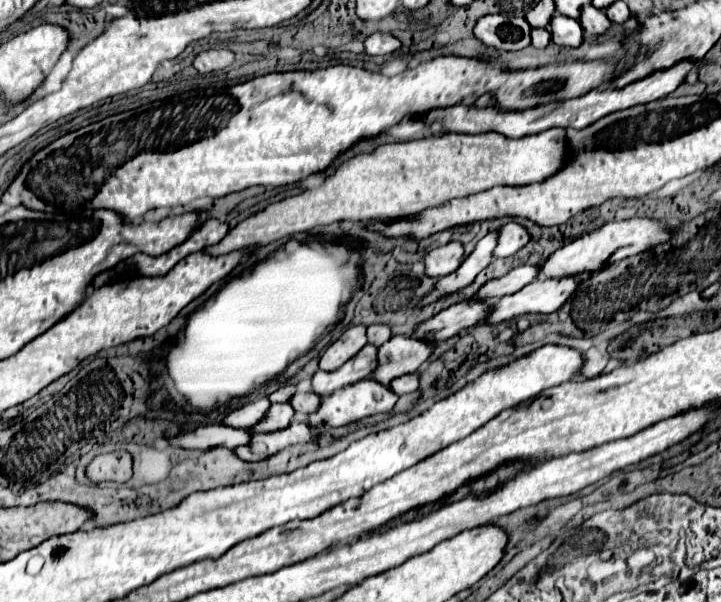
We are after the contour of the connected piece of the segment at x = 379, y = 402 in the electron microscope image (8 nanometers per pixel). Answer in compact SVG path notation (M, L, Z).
M366 378L326 396L320 410L316 414L310 414L308 424L314 428L322 424L346 426L378 412L390 412L398 398L400 396L392 392L390 386Z

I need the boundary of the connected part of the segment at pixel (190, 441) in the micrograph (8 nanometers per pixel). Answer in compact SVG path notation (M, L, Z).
M216 424L216 426L200 426L192 432L184 432L176 438L172 438L170 444L178 446L178 448L198 448L198 450L208 450L208 448L216 448L216 446L238 448L238 446L248 444L250 438L252 438L252 434L244 428Z

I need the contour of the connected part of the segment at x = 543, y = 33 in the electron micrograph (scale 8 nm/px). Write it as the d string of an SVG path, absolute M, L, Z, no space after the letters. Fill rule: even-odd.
M532 28L532 46L546 48L550 42L550 32L546 28Z

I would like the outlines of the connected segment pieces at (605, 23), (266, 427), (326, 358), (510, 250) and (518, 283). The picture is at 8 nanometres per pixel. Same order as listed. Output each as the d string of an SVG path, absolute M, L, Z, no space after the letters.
M588 4L588 6L584 6L584 10L582 10L580 24L582 24L582 28L584 28L586 34L598 36L598 34L604 34L604 32L610 28L612 22L608 20L608 16L606 16L604 10L598 10L598 8L594 8L592 4Z
M286 402L286 404L272 404L270 406L270 414L268 418L264 418L264 422L256 428L250 428L254 434L258 432L272 432L272 430L280 430L286 428L294 418L294 408Z
M364 324L348 328L334 344L328 346L328 350L324 352L324 356L320 360L320 368L328 370L328 372L340 368L354 354L358 354L358 350L364 348L366 344L368 344L368 338L366 338L366 326Z
M508 222L498 230L498 244L492 252L494 258L508 258L514 256L520 248L524 248L530 242L530 234L524 226L516 222Z
M520 266L520 268L514 268L510 270L506 276L498 278L498 280L490 280L486 282L476 298L490 298L490 300L498 300L498 298L504 298L504 296L510 296L514 292L518 292L520 288L524 288L526 284L534 282L538 278L538 266Z

